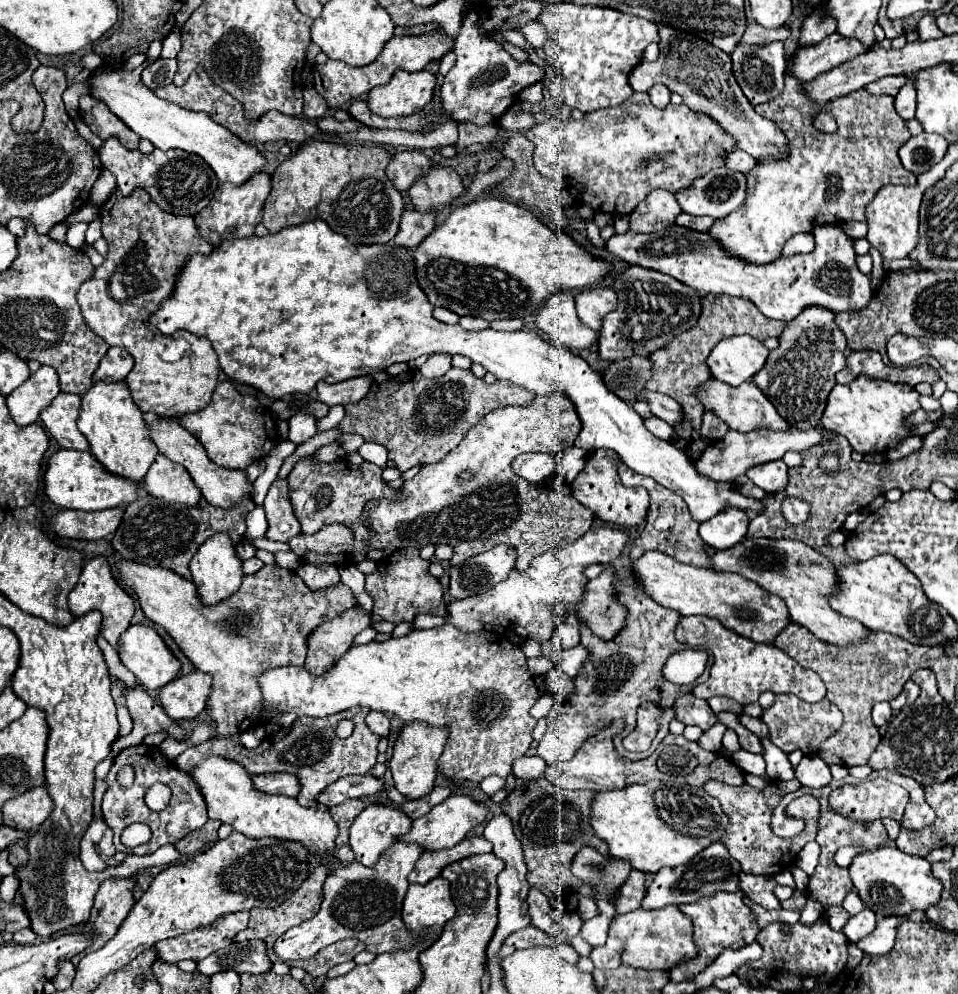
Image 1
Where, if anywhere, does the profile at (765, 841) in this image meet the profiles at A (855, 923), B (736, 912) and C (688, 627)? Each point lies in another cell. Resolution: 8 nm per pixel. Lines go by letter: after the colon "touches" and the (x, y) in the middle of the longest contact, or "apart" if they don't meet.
A: apart
B: apart
C: apart

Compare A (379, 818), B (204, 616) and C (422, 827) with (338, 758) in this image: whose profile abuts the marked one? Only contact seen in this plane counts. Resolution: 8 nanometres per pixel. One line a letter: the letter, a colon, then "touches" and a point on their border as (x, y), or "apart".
A: apart
B: touches (222, 736)
C: apart

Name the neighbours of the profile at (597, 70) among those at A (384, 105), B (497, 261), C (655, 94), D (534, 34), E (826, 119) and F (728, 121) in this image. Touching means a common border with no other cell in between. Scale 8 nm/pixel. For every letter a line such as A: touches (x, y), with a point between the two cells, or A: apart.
A: apart
B: apart
C: apart
D: touches (546, 32)
E: apart
F: touches (629, 74)

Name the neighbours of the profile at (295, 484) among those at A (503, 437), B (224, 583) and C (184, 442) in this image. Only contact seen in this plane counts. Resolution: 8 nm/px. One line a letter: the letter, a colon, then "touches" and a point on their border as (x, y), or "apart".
A: touches (365, 509)
B: apart
C: apart

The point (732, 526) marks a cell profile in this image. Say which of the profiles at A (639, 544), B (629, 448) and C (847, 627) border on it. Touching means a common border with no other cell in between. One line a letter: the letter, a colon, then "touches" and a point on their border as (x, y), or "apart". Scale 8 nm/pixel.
A: touches (700, 535)
B: touches (722, 510)
C: touches (725, 548)

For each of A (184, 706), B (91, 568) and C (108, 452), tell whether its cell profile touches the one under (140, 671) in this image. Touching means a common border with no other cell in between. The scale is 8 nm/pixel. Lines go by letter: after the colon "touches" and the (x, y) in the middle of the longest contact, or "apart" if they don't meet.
A: touches (168, 682)
B: touches (121, 634)
C: apart

